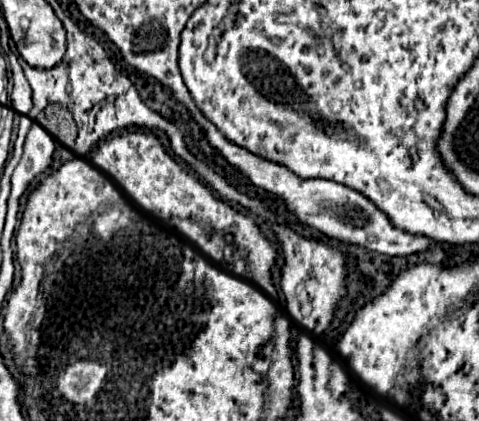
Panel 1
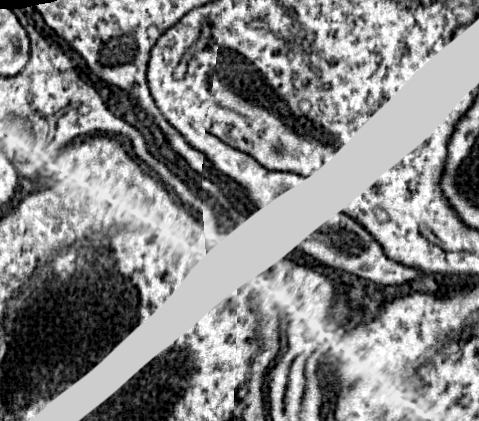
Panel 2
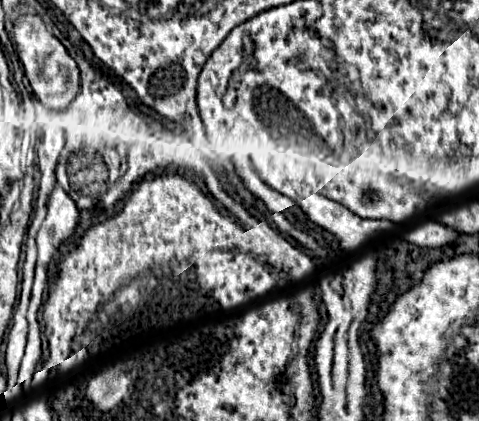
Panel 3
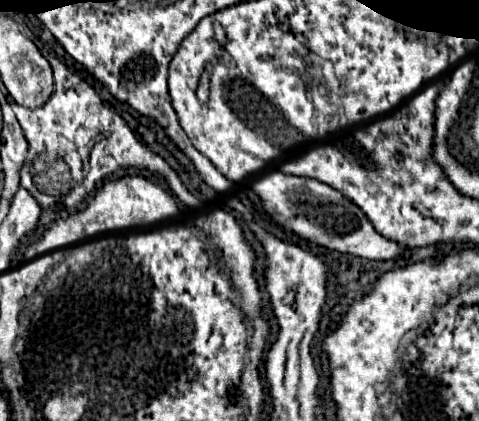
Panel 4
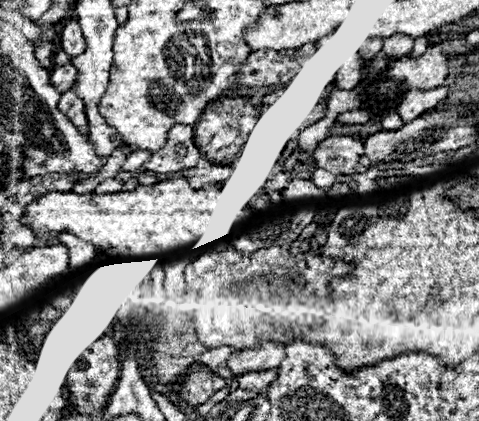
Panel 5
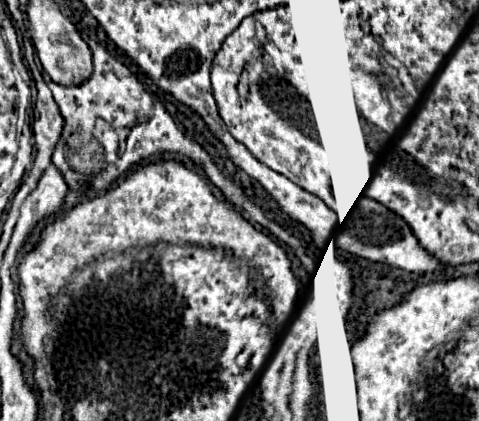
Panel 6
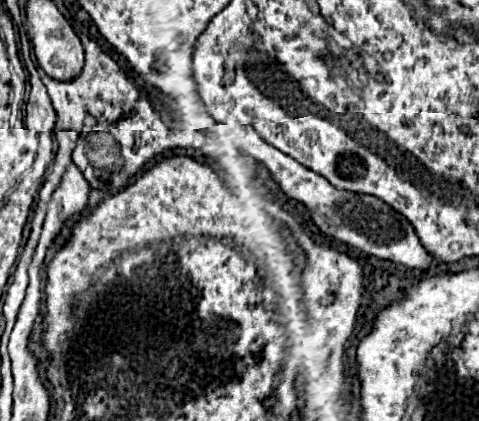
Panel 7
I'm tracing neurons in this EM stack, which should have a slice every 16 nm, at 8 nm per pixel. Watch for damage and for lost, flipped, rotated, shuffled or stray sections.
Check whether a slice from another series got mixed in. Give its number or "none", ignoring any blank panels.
5

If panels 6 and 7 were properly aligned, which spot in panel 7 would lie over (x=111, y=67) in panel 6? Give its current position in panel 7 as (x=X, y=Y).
(x=102, y=61)

